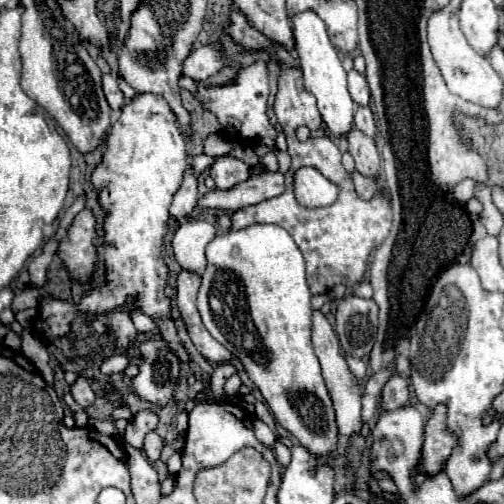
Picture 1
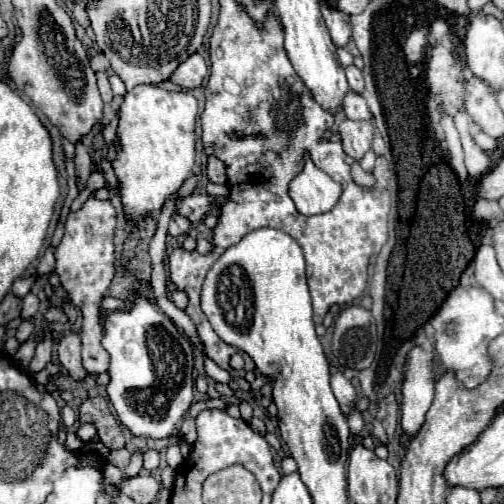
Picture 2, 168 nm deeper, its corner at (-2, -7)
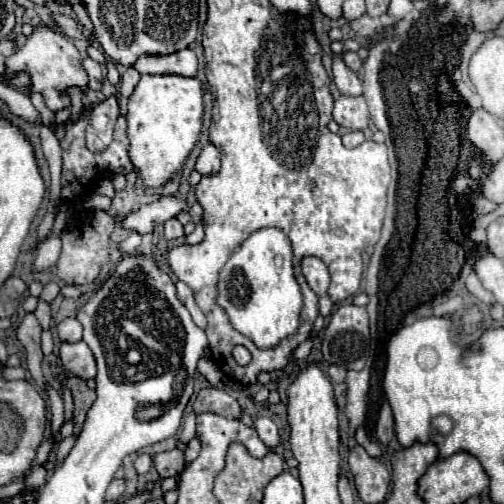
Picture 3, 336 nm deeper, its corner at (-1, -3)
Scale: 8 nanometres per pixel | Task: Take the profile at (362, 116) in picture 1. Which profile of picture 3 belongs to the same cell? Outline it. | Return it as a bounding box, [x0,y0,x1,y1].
[334,56,362,96]

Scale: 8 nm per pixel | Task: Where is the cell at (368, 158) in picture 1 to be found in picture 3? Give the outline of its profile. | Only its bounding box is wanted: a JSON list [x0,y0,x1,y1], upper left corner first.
[334,96,370,130]

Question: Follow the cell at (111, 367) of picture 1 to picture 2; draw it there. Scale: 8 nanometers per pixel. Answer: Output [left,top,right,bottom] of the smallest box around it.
[57,332,85,380]

